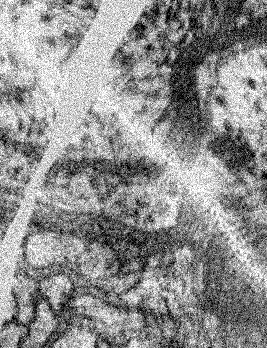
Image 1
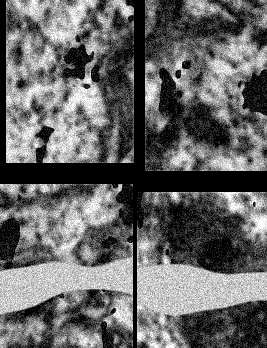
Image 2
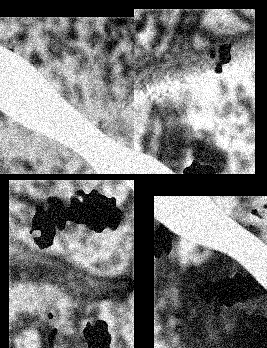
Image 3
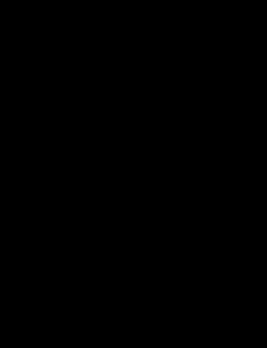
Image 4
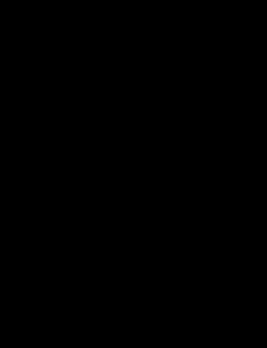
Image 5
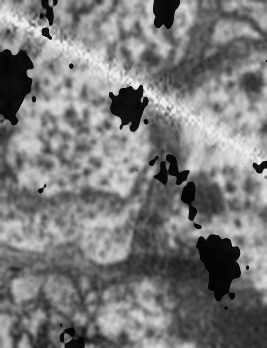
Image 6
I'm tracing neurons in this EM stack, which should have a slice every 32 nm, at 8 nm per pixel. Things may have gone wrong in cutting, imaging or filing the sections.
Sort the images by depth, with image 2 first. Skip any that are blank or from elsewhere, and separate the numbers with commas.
2, 6, 1, 3

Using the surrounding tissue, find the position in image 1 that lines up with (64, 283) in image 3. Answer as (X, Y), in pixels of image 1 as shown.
(105, 242)

